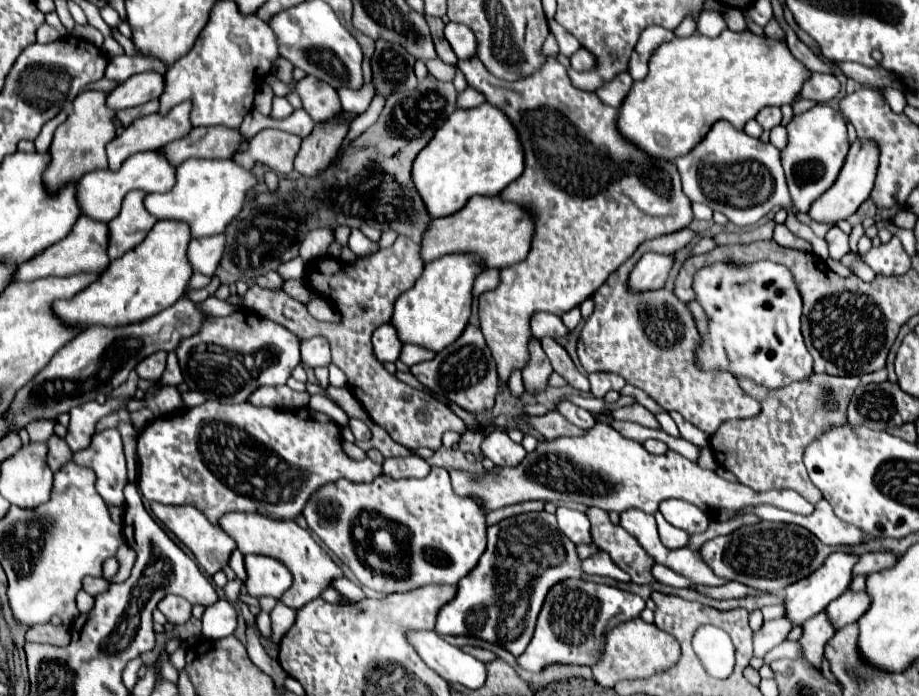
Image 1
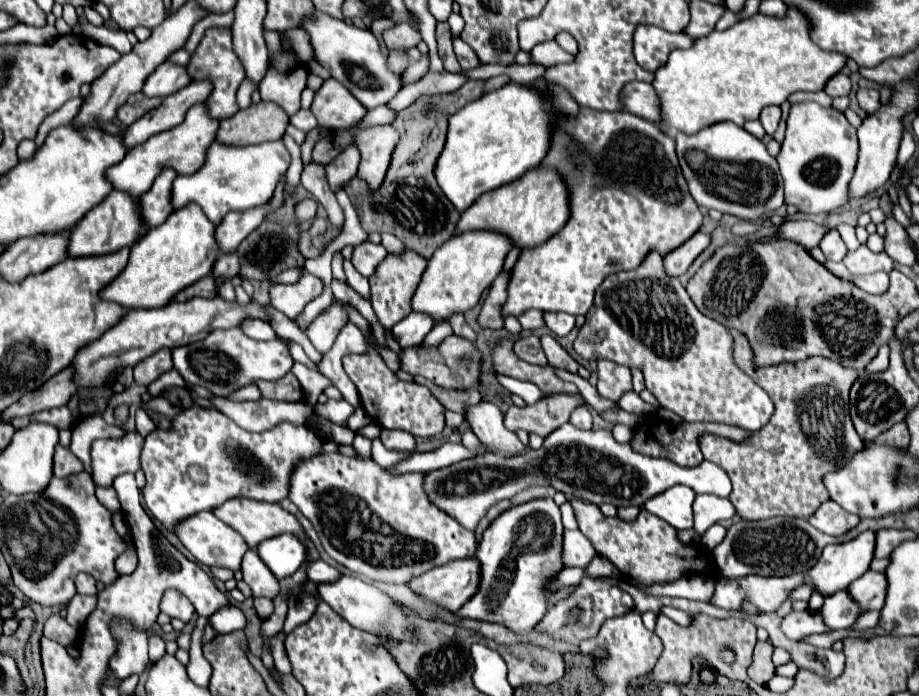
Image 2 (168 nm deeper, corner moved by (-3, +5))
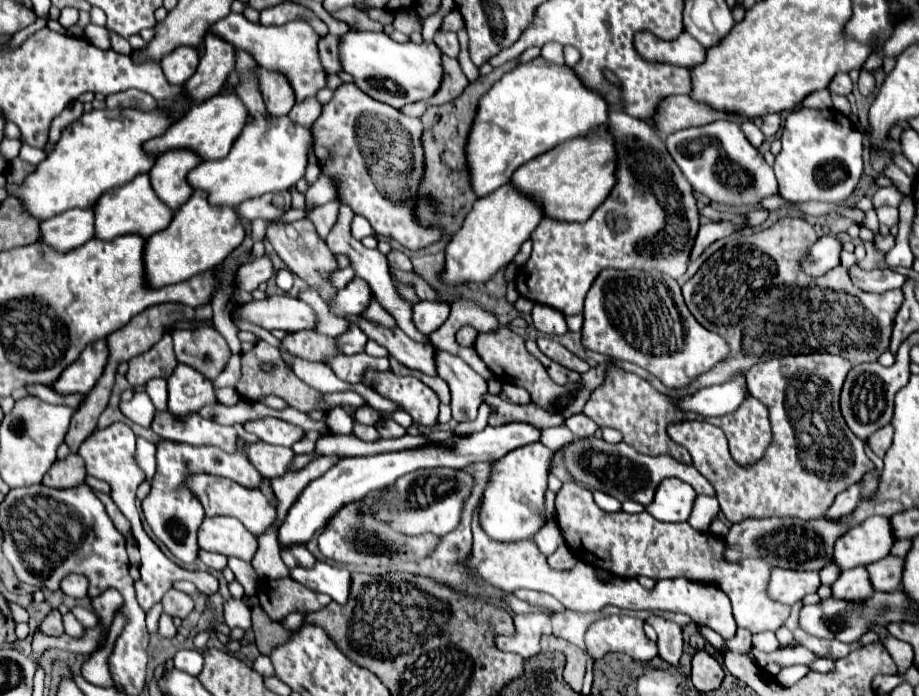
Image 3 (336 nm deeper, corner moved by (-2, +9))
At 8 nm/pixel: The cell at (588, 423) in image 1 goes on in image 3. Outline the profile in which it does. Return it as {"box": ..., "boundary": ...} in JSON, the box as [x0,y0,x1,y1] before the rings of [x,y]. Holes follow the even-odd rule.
{"box":[565,412,597,436],"boundary":[[[583,412],[571,416],[565,420],[565,426],[575,434],[575,436],[593,436],[597,430],[597,424],[593,420],[589,420]]]}

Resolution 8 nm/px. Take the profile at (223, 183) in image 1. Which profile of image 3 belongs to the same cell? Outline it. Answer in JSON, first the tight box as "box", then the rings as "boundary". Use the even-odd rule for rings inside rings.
{"box":[187,48,313,206],"boundary":[[[235,48],[235,52],[237,52],[235,72],[237,76],[241,76],[239,84],[235,86],[235,92],[249,108],[249,112],[255,116],[255,120],[251,126],[243,128],[241,136],[237,136],[233,148],[225,158],[213,162],[201,162],[187,176],[189,186],[193,190],[203,190],[207,194],[209,204],[213,206],[237,206],[249,198],[257,198],[267,192],[281,192],[297,184],[297,180],[305,174],[307,150],[313,144],[311,130],[293,124],[287,116],[283,118],[267,116],[257,80],[259,64],[257,60],[253,60],[251,52],[243,52],[241,48]]]}

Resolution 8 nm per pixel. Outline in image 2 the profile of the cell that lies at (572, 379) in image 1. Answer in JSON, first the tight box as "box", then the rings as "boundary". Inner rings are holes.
{"box":[540,336,590,378],"boundary":[[[542,336],[540,342],[542,342],[542,350],[544,350],[550,366],[564,368],[564,370],[568,370],[572,374],[578,374],[582,378],[588,378],[590,376],[590,372],[584,366],[580,366],[552,336]]]}

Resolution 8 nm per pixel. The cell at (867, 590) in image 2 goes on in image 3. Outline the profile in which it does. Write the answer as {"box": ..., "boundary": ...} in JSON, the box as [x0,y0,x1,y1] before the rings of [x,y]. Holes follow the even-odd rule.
{"box":[867,556,903,592],"boundary":[[[885,556],[867,566],[869,580],[875,592],[893,592],[899,590],[903,574],[903,558]]]}

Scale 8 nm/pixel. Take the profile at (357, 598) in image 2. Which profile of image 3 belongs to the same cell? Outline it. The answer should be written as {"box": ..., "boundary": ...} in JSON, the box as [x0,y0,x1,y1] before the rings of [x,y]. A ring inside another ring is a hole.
{"box":[291,562,351,604],"boundary":[[[317,562],[313,568],[293,568],[291,578],[299,584],[329,594],[337,604],[347,604],[349,588],[351,588],[351,574],[347,568],[341,568],[331,562]]]}

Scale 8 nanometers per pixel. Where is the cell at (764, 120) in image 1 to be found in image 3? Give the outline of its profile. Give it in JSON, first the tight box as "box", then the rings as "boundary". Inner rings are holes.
{"box":[753,114,779,138],"boundary":[[[765,114],[765,116],[759,116],[753,120],[755,126],[765,134],[765,138],[773,138],[777,132],[779,132],[779,114]]]}

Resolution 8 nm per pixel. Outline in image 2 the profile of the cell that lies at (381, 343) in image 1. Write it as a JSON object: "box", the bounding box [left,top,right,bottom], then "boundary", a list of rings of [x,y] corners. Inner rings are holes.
{"box":[392,312,436,346],"boundary":[[[412,312],[406,316],[406,320],[400,320],[396,326],[392,326],[394,338],[400,342],[400,346],[418,346],[424,342],[426,334],[434,328],[436,320],[422,312]]]}

